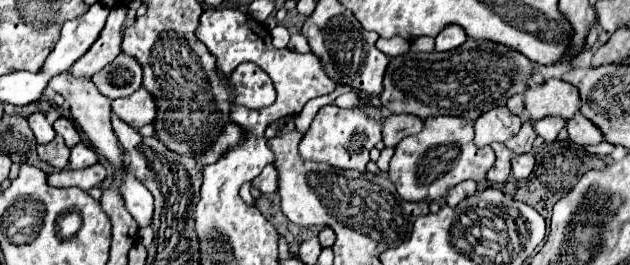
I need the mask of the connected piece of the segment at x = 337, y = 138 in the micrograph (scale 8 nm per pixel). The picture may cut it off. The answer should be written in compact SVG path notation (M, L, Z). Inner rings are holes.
M334 104L322 106L314 116L310 130L302 136L298 152L302 160L326 162L334 168L342 170L358 170L366 172L366 164L370 162L370 148L382 140L380 124L368 120L360 110L344 110Z

